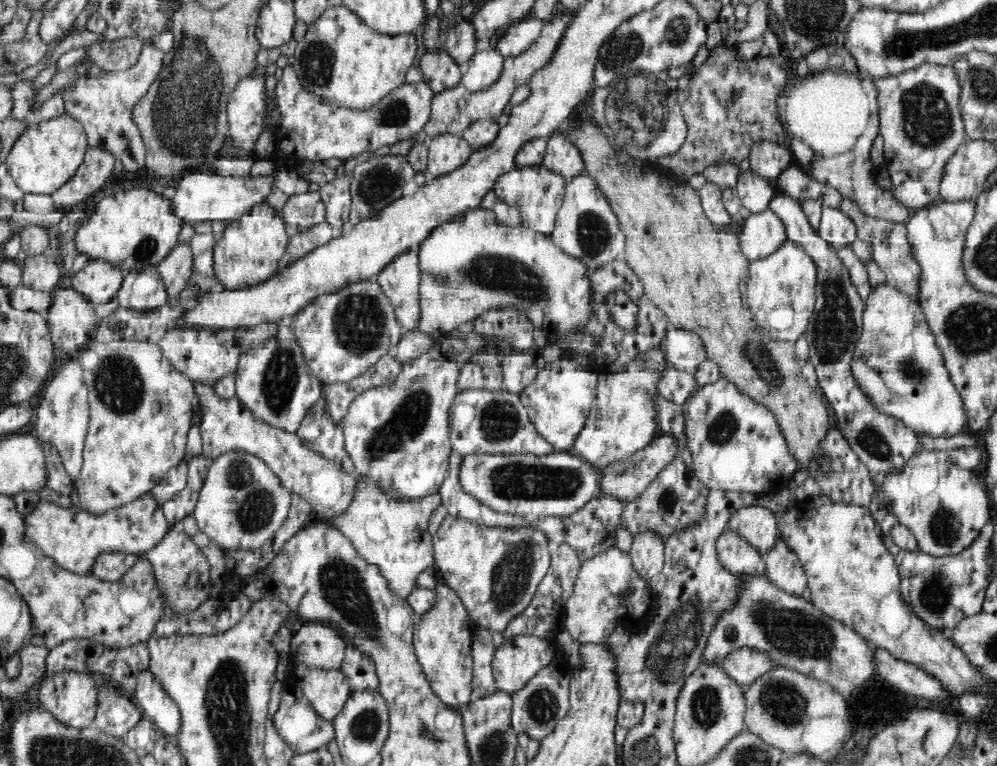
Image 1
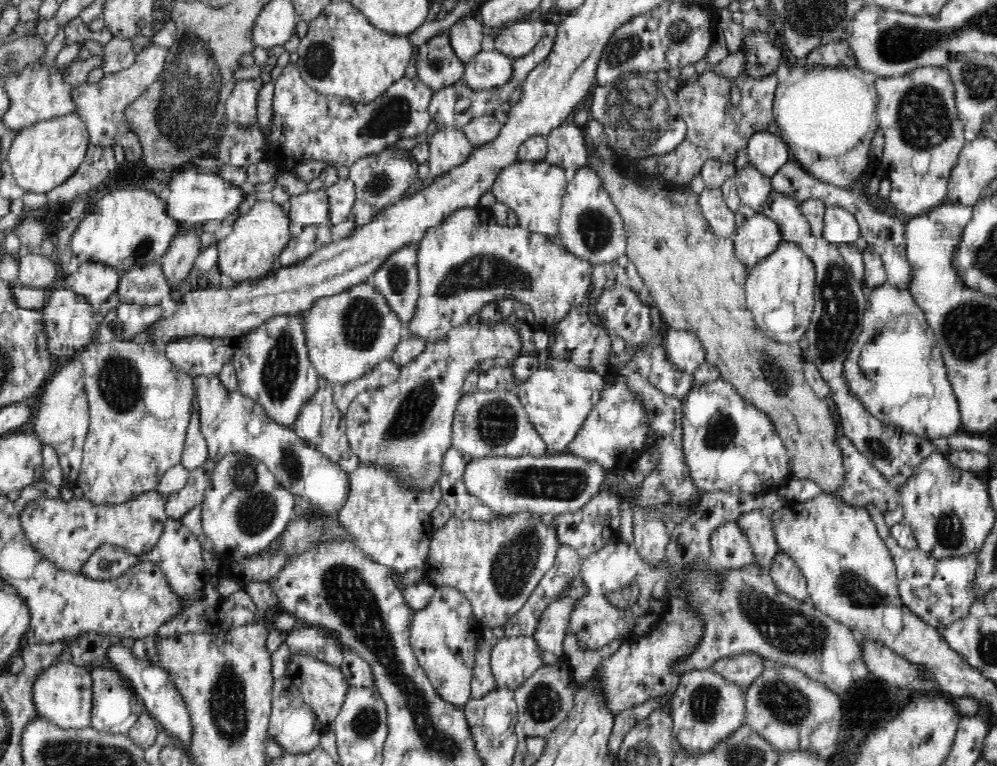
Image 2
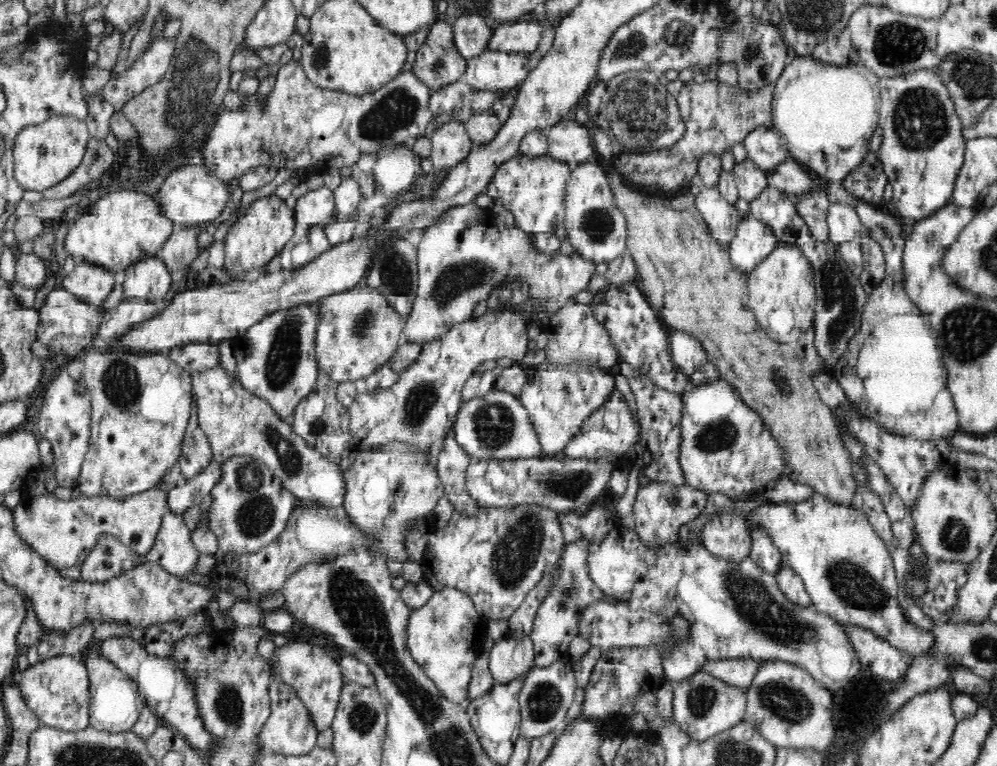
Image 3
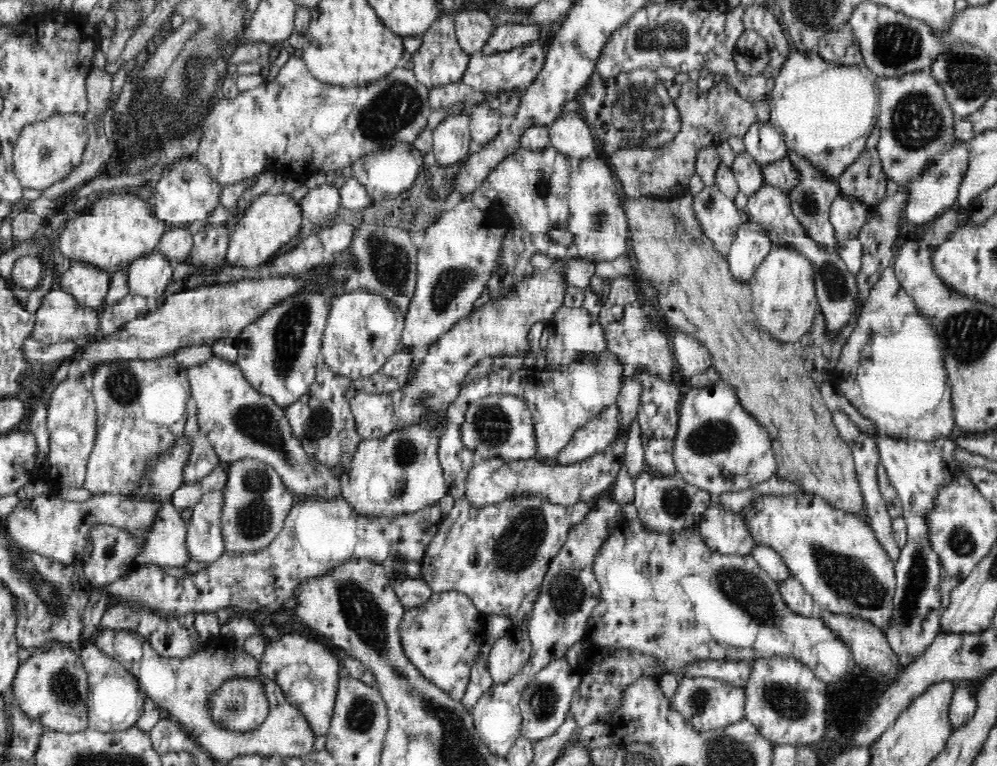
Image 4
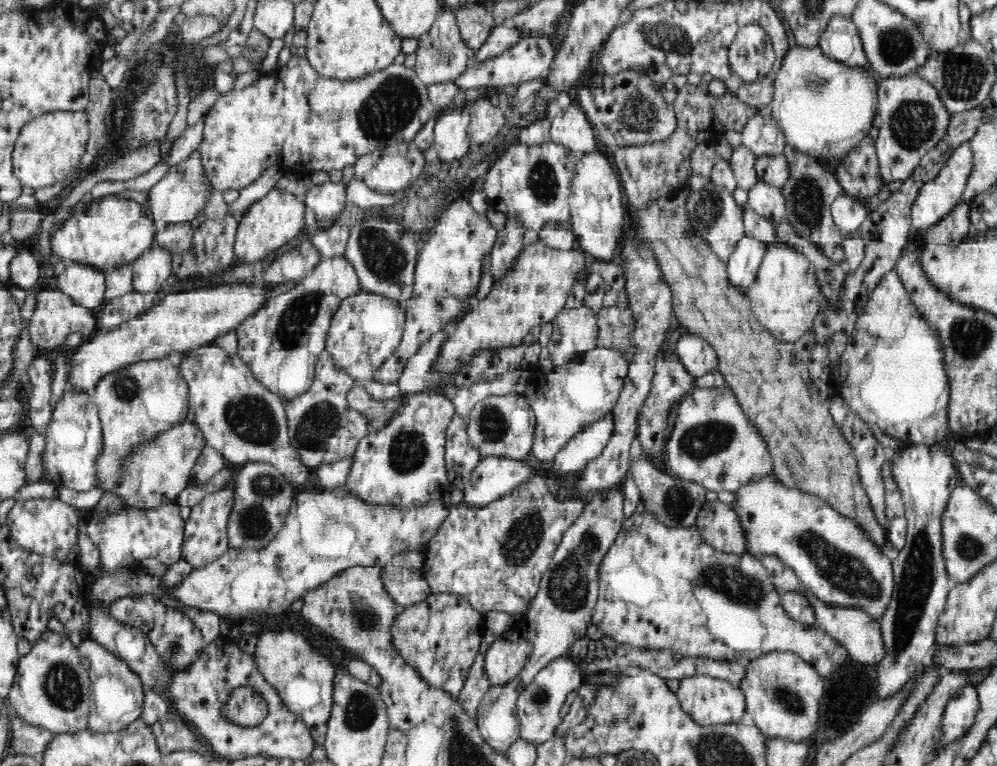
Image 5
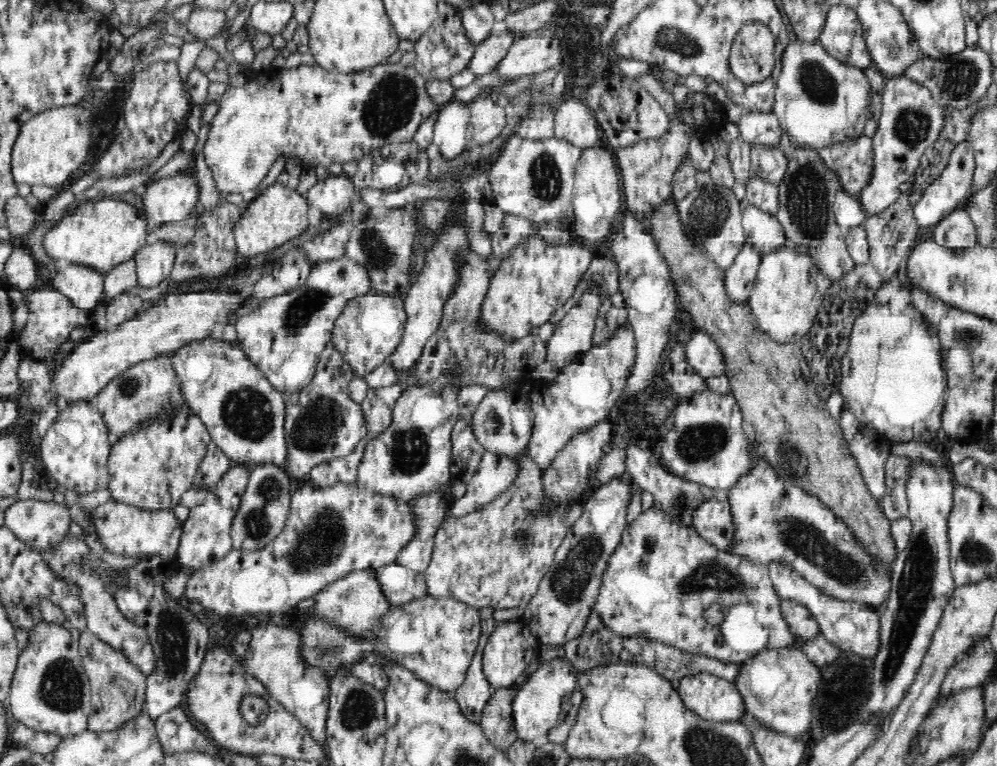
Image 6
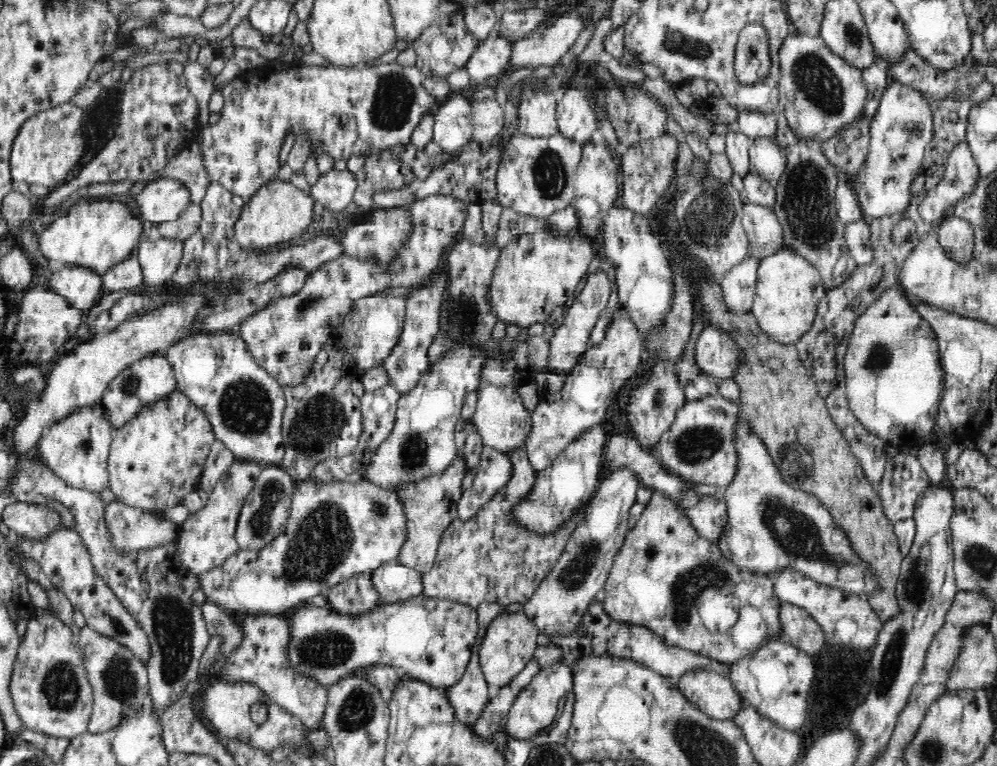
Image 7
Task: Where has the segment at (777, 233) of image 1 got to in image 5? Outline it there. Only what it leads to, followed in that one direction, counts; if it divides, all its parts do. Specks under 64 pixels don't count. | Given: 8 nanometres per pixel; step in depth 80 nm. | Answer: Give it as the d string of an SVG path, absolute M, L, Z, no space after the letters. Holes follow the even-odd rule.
M748 236L736 244L735 251L726 264L726 271L729 283L740 294L747 294L752 282L756 280L765 250L766 246L759 240L752 240Z

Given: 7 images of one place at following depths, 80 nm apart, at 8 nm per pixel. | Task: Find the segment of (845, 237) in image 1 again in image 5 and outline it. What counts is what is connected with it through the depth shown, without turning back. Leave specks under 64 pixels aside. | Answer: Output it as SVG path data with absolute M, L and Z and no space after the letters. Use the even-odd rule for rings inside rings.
M846 194L836 198L831 213L836 226L848 236L858 234L861 224L869 214L858 198Z

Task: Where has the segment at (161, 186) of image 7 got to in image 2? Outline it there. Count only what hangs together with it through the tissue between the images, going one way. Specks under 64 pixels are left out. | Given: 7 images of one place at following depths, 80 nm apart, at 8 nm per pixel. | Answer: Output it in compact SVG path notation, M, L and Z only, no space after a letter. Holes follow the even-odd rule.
M189 164L187 168L173 171L172 178L168 182L168 198L166 198L165 212L170 218L178 222L180 227L194 227L204 224L208 220L222 220L238 210L243 205L252 202L242 189L236 189L232 183L224 180L220 175L204 173Z

